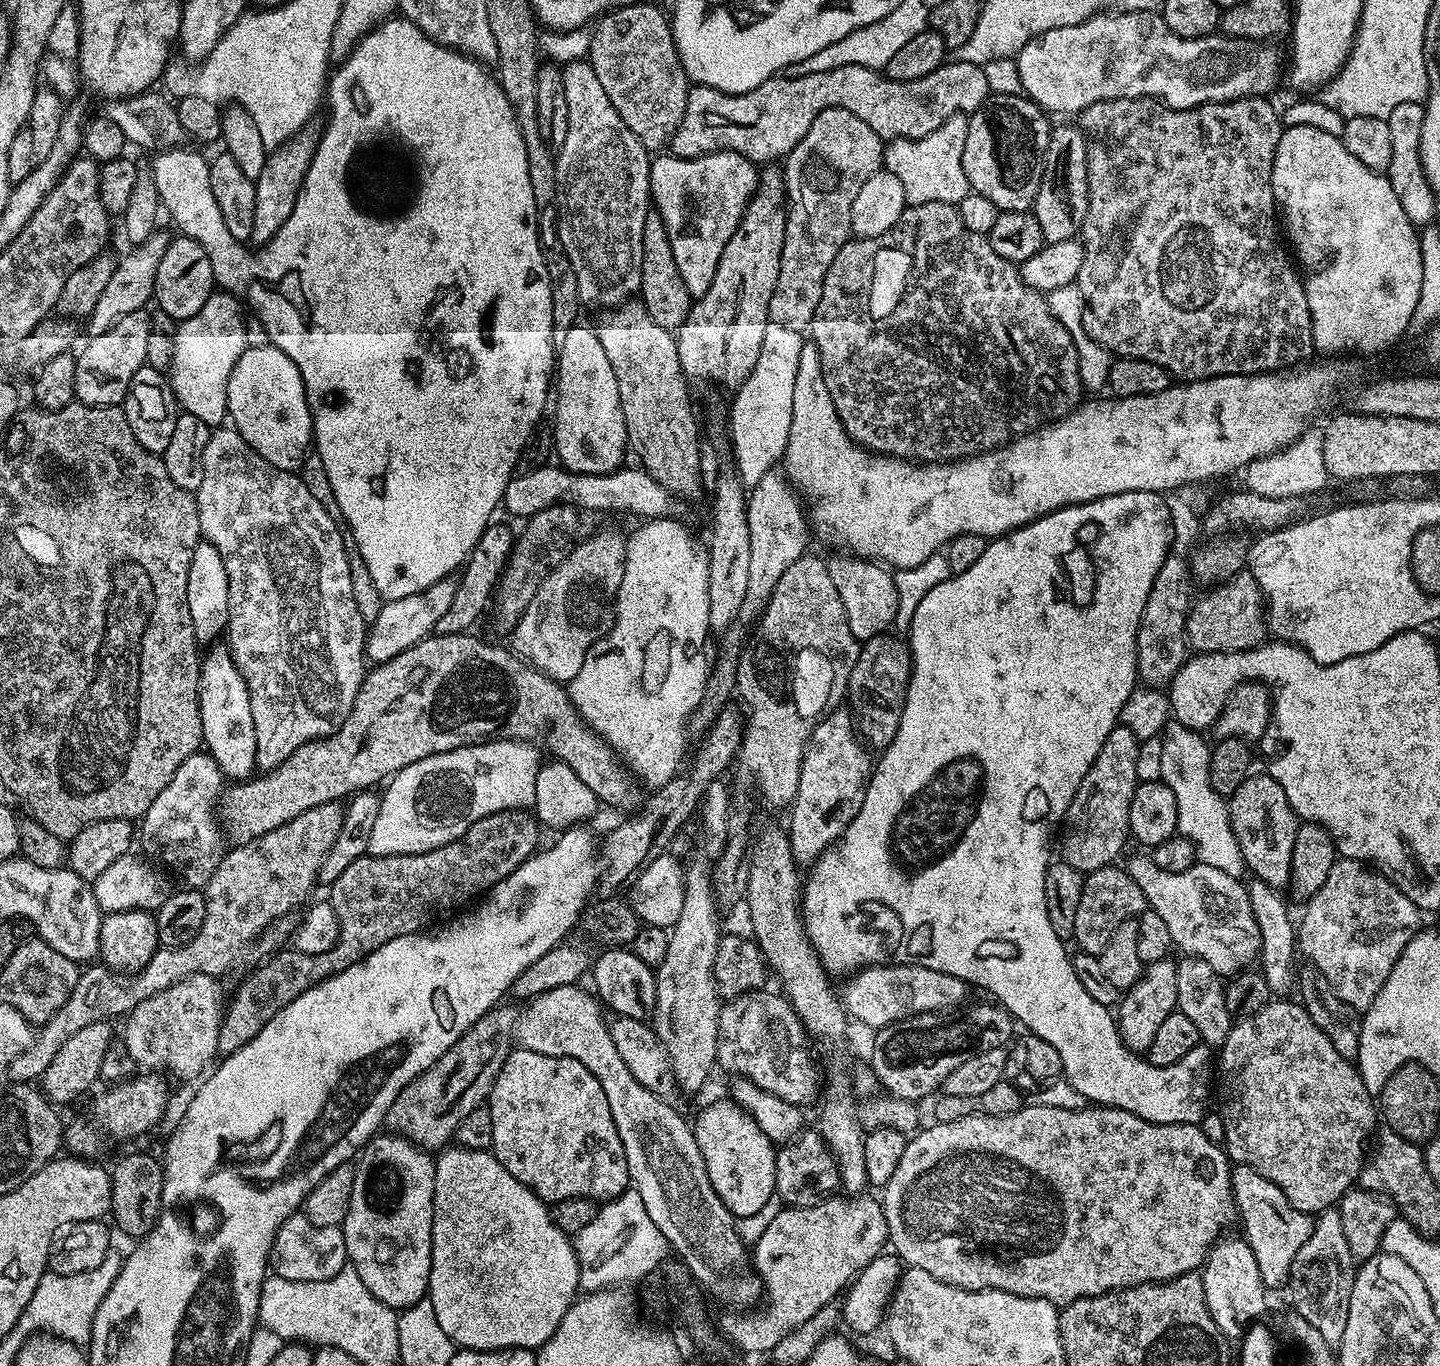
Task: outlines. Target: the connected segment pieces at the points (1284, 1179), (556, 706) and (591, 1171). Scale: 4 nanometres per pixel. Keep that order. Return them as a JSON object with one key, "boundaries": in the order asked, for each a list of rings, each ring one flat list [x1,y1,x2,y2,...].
{"boundaries":[[[1273,998,1266,1006,1262,1006,1262,1010,1249,1016,1239,1017,1233,1023,1230,1034,1226,1034,1226,1042,1219,1045,1218,1068,1218,1084,1219,1087,1220,1084,1224,1087,1224,1101,1218,1105,1218,1111,1224,1123,1222,1147,1228,1153,1229,1161,1233,1165,1241,1164,1258,1170,1258,1174,1262,1174,1262,1178,1270,1178,1270,1182,1274,1182,1274,1186,1278,1186,1278,1190,1282,1190,1282,1194,1286,1194,1286,1198,1290,1202,1290,1206,1294,1206,1294,1210,1302,1210,1309,1214,1319,1214,1325,1208,1333,1207,1348,1193,1349,1188,1359,1181,1360,1170,1366,1159,1364,1143,1367,1142,1368,1135,1370,1135,1370,1140,1377,1127,1378,1108,1373,1097,1364,1089,1364,1083,1360,1080,1355,1063,1342,1058,1342,1054,1338,1054,1338,1050,1334,1050,1330,1038,1326,1038,1326,1034,1322,1034,1322,1030,1318,1030,1318,1026,1314,1026,1314,1018,1310,1018,1310,1014,1305,1010,1303,1004,1299,1002,1291,1004,1288,998]],[[468,632,433,634,427,636,422,642,418,642,412,646,410,650,398,654,394,658,387,660,384,664,373,667,360,683,356,701,346,718,346,722,333,736,326,736,323,740,311,740,309,744,303,744,294,754,290,754,290,758,286,758,286,762,282,762,277,768,269,769,265,774,260,774,260,777,257,775,247,782,236,782,231,786,225,787,224,794,221,796,218,805,218,819,223,831,226,833,227,839,233,845,245,844,251,840,256,840,262,834,270,834,270,830,278,830,278,826,282,826,286,822,298,818,298,814,302,814,314,806,335,804,343,801,345,798,351,797,355,793,375,789,377,787,375,784,381,783,380,785,383,785,385,781,395,776,397,772,401,772,406,766,410,766,422,758,430,758,434,754,458,750,471,744,483,744,484,741,493,738,502,740,526,740,529,742,541,742,540,740,544,740,545,745,543,744,543,747,545,749,548,747,556,755,553,757,559,763,570,766,570,770,574,770,574,774,578,774,578,778,582,778,582,782,586,782,586,786,590,786,590,790,596,795,596,799,601,805,630,803,632,800,632,784,634,785,632,773,621,763,614,749,594,729,585,724,584,719,580,717,579,712,572,705,572,699,568,697,567,687,559,680,550,679,545,672,539,672,527,660,521,660,515,652,509,650,507,647,504,647,504,649,499,648,496,644,487,644,486,641,479,640,478,637,472,635,476,634,469,634]],[[513,1047,494,1082,492,1093,488,1095,486,1107,494,1118,492,1155,539,1200,552,1206,562,1198,579,1196,607,1202,621,1196,630,1187,626,1150,618,1136,610,1102,606,1102,606,1090,602,1090,602,1082,598,1082,582,1062]]]}

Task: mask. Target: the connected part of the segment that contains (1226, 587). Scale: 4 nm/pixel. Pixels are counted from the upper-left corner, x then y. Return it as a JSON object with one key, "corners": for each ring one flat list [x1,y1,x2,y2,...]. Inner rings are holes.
{"corners":[[1241,570,1227,582,1220,582,1209,596,1191,601,1188,621,1184,627,1188,647,1193,653,1245,652,1258,648,1266,640,1266,605,1260,587,1251,572]]}

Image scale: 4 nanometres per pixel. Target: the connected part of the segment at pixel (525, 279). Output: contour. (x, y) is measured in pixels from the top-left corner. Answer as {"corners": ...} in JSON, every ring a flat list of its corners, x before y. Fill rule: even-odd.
{"corners":[[388,18,377,24,338,66,340,69,331,73,326,84,328,125,319,133,316,153,306,170,290,218,282,222,282,230,267,244,253,250,226,230,222,210,218,210,218,198,214,198,210,186,209,161,191,152,190,147,165,147,157,151,150,171,163,211,172,215,183,235,196,240,206,250,213,281,233,296,243,298,246,304,248,299,247,307,256,311,255,319,266,330,268,343,282,350,298,366,312,408,314,450,322,458,322,466,326,466,330,478,330,490,334,490,334,498,342,506,343,523,351,528,354,542,358,542,362,562,366,562,366,570,374,578,381,601,387,602,410,598,410,594,418,594,434,586,434,582,449,579,452,571,467,561,488,525,493,523,492,515,501,507,504,491,521,463,526,442,541,423,544,407,547,404,549,407,558,348,552,343,552,287,540,245,538,205,530,188,526,142,522,140,518,118,514,118,500,81,480,61,439,44,417,24,403,18]]}

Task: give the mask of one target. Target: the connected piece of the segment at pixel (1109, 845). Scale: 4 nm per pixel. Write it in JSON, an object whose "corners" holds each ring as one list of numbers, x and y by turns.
{"corners":[[1118,726,1110,730,1094,766,1090,766,1086,778,1082,778,1082,786,1078,786,1078,794,1074,794,1064,815,1059,859,1082,874,1115,865,1124,843,1129,843,1130,802,1138,783,1136,759,1140,742,1129,728]]}

